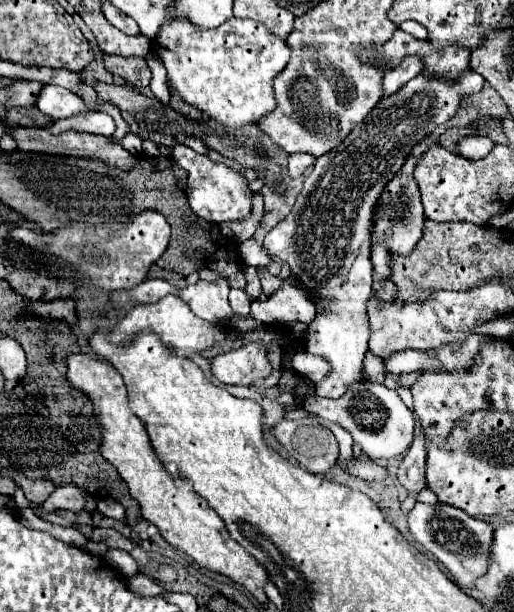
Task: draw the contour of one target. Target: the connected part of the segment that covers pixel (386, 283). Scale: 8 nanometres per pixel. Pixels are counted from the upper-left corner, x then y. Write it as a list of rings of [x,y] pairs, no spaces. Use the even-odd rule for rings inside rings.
[[[382,279],[382,281],[374,281],[374,293],[378,293],[382,299],[392,299],[394,291],[394,283],[390,279]]]

